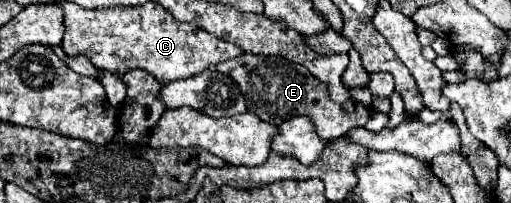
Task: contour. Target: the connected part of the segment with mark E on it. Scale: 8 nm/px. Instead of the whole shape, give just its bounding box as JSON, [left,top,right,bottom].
[216,54,370,140]

